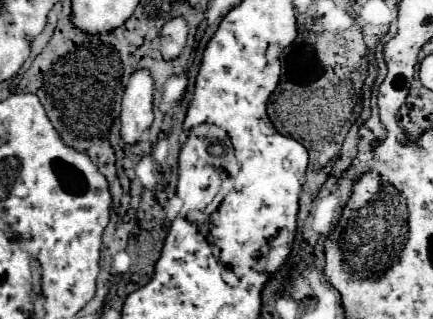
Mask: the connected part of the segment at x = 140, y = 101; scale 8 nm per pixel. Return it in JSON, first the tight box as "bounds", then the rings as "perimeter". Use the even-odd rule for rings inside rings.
{"bounds":[121,68,153,144],"perimeter":[[[147,68],[129,76],[121,102],[121,138],[127,144],[141,140],[153,122],[153,78]]]}

